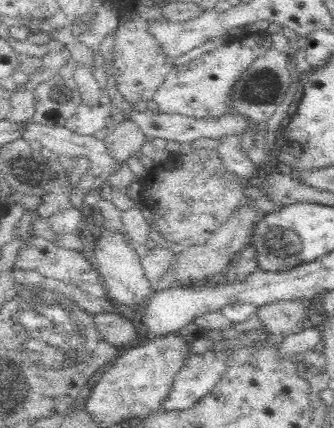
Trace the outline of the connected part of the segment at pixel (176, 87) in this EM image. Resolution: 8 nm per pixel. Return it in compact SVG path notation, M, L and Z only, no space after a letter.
M265 30L248 35L239 42L227 43L185 65L173 66L155 89L153 102L157 102L160 112L182 115L193 121L225 116L245 118L246 115L233 106L233 88L251 63L271 47L271 34Z

